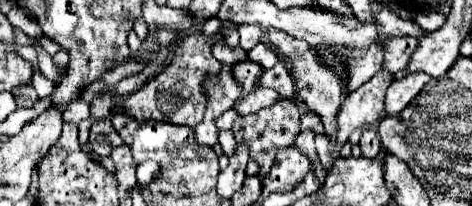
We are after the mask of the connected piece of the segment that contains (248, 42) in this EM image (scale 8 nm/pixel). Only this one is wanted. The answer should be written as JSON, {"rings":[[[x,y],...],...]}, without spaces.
{"rings":[[[241,24],[239,26],[239,34],[241,34],[241,44],[239,46],[243,50],[251,50],[263,38],[261,26],[255,26],[255,24]]]}

